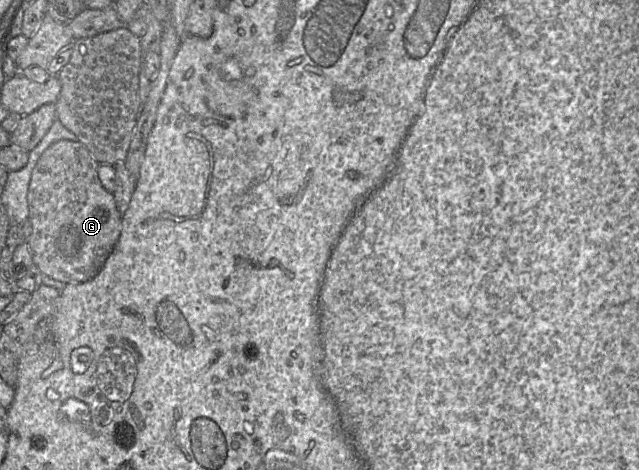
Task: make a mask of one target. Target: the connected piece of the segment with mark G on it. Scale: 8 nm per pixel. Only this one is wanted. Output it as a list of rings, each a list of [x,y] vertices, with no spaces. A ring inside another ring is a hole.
[[[62,139],[42,153],[32,171],[28,190],[29,220],[33,227],[28,244],[32,259],[43,274],[65,284],[93,279],[105,264],[121,234],[121,213],[114,195],[100,182],[98,165],[80,141]]]

